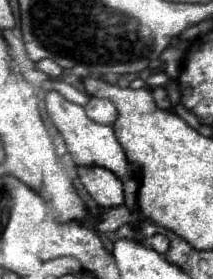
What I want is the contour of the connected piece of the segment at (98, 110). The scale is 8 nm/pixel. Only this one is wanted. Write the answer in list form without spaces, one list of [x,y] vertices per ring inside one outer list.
[[[91,97],[89,103],[85,105],[85,113],[89,119],[103,125],[113,125],[117,117],[117,109],[109,99],[95,99],[95,97]]]

